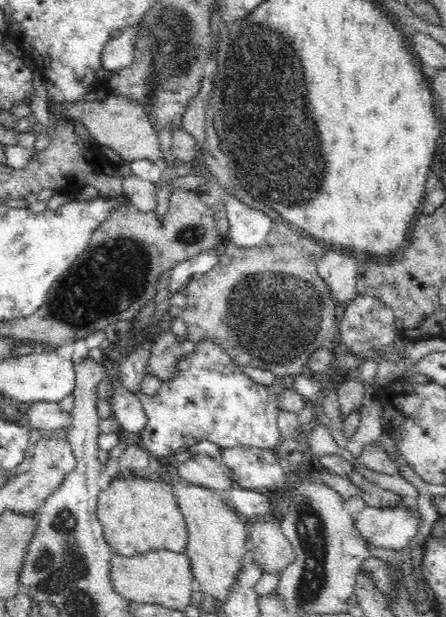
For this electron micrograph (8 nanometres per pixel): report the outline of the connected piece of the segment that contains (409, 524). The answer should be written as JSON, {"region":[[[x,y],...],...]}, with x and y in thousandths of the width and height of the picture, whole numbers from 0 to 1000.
{"region":[[[818,820],[794,838],[803,867],[834,887],[883,890],[899,896],[942,854],[942,836],[924,835],[917,822]]]}

